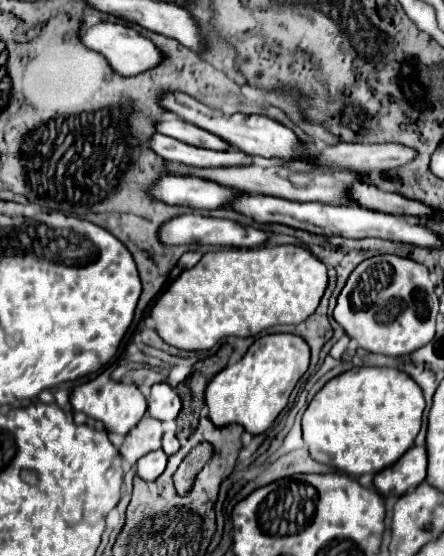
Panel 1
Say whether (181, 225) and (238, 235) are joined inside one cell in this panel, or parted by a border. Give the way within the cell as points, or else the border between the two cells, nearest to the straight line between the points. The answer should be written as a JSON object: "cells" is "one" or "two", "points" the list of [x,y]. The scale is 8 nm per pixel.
{"cells":"one","points":[[204,227]]}

